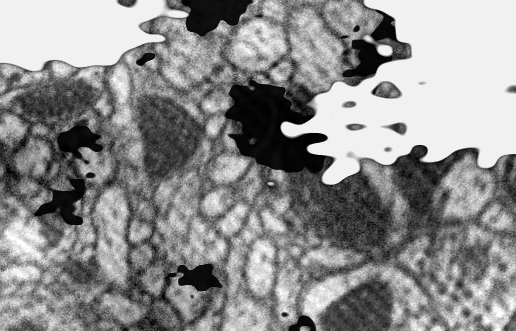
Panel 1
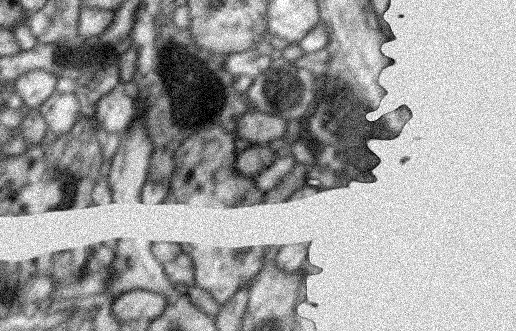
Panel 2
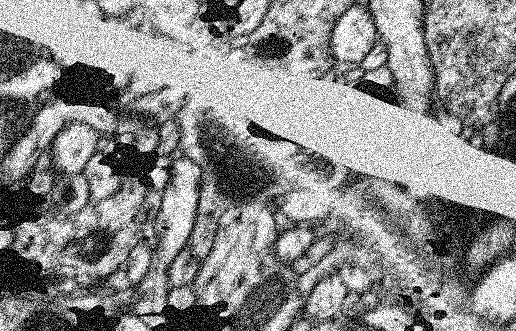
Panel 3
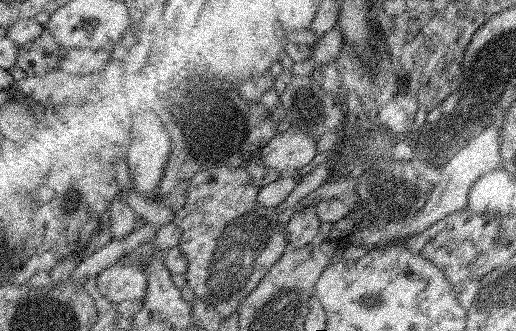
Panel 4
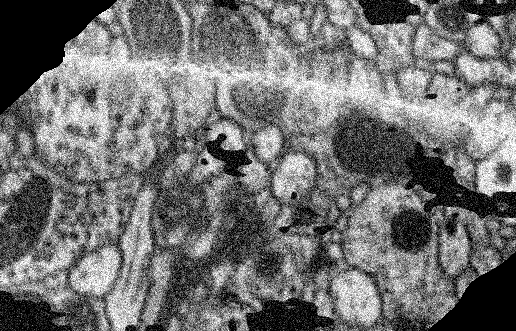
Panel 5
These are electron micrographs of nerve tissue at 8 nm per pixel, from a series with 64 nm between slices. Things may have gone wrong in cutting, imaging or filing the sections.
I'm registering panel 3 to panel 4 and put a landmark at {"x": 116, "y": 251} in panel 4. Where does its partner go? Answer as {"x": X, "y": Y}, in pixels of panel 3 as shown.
{"x": 126, "y": 299}

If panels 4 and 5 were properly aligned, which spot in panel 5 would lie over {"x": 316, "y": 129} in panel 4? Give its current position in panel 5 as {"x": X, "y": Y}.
{"x": 289, "y": 206}

